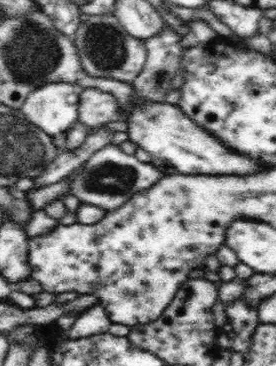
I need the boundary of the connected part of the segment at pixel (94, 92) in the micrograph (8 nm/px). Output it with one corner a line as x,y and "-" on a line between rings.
84,88
78,101
78,117
89,128
98,128
108,121
117,121
118,98
101,88

